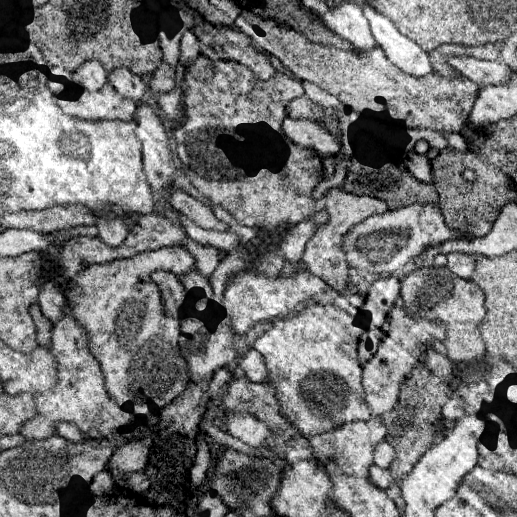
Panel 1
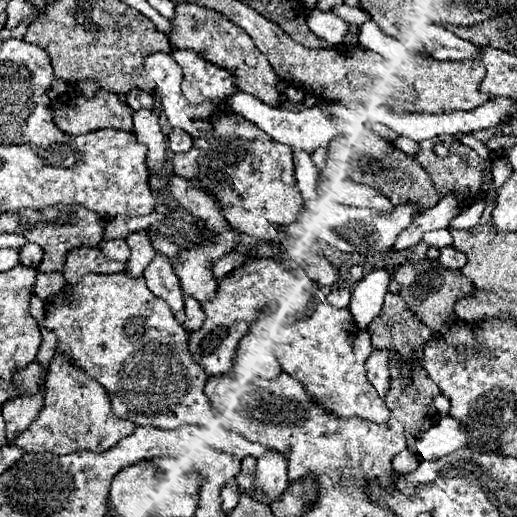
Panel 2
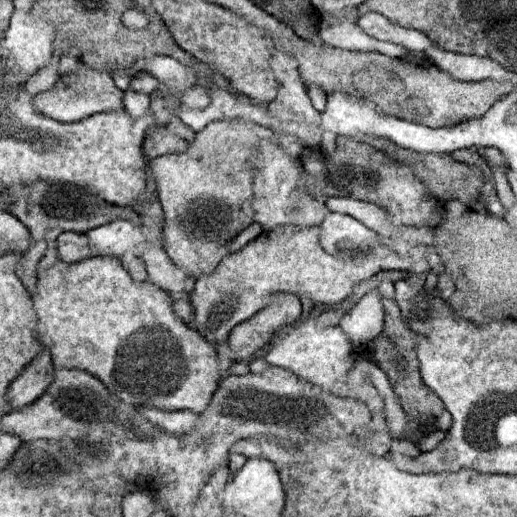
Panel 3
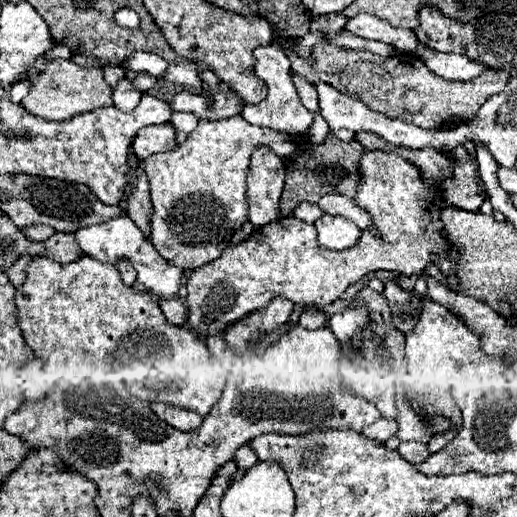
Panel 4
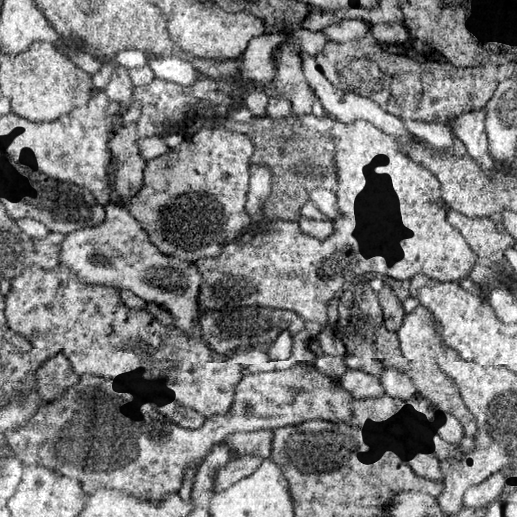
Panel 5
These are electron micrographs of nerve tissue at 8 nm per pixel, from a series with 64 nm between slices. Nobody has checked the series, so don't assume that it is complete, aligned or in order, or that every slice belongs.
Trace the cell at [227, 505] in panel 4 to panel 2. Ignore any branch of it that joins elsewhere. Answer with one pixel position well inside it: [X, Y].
[271, 482]

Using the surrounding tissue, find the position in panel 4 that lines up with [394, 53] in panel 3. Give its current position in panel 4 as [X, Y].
[385, 53]

